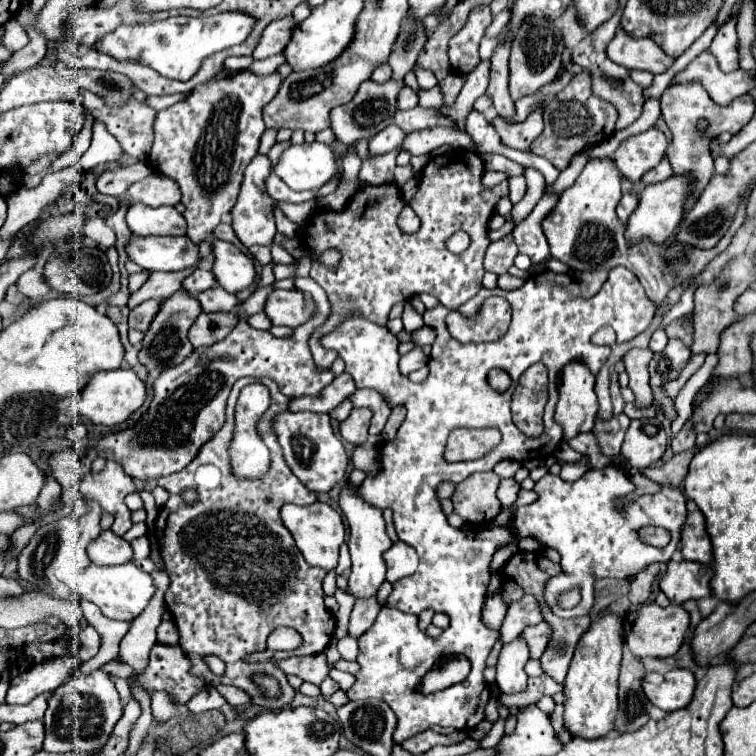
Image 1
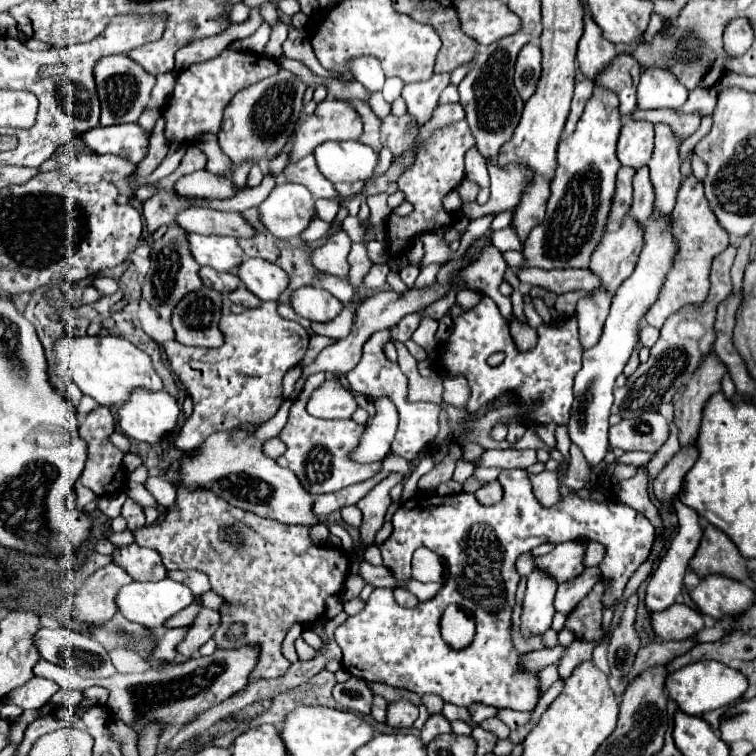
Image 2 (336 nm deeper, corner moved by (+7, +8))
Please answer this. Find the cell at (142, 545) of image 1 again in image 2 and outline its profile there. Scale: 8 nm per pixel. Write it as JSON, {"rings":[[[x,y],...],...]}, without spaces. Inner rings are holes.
{"rings":[[[126,499],[124,507],[122,507],[122,517],[128,521],[128,529],[130,531],[136,531],[136,529],[140,529],[140,527],[146,525],[142,507],[136,501],[132,501],[132,499]]]}

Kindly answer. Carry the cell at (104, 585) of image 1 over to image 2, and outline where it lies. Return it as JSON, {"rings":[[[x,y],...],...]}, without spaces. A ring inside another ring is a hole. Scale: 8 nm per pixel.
{"rings":[[[162,579],[162,581],[146,581],[146,583],[140,583],[140,581],[132,581],[124,587],[120,587],[118,595],[116,595],[116,607],[118,611],[134,621],[134,623],[140,623],[144,627],[158,627],[162,625],[168,617],[172,617],[174,613],[178,613],[180,609],[188,607],[190,603],[194,601],[190,589],[184,585],[184,583],[178,583],[174,579]]]}

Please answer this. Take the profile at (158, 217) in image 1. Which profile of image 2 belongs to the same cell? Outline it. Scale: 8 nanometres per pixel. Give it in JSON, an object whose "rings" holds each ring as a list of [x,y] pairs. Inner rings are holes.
{"rings":[[[200,205],[182,209],[174,217],[174,223],[180,225],[184,231],[200,233],[200,235],[230,235],[230,237],[256,235],[254,229],[242,219],[240,213],[218,211],[218,209],[200,207]]]}

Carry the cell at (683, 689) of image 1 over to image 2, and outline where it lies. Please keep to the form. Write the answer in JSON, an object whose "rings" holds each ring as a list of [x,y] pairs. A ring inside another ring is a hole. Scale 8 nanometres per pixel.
{"rings":[[[700,661],[700,663],[686,665],[680,671],[670,673],[666,677],[664,687],[668,691],[668,697],[678,703],[680,711],[684,711],[688,715],[702,715],[702,713],[714,711],[714,709],[728,705],[728,703],[736,701],[738,697],[742,697],[748,683],[740,671],[736,671],[728,665],[722,665],[718,661]]]}

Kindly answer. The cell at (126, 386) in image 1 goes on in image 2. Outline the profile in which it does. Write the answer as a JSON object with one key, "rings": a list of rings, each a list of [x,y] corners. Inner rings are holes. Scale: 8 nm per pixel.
{"rings":[[[132,391],[130,399],[118,407],[118,427],[134,441],[158,443],[178,421],[180,409],[166,391]]]}

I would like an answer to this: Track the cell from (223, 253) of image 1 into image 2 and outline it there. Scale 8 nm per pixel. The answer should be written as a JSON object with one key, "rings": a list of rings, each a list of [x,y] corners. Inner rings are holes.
{"rings":[[[244,259],[238,265],[236,275],[244,283],[244,287],[252,291],[260,301],[276,301],[288,287],[288,275],[280,267],[266,263],[264,259]]]}

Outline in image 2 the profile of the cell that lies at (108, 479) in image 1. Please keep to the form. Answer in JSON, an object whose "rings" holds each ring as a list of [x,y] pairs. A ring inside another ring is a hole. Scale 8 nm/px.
{"rings":[[[98,407],[94,409],[86,419],[84,423],[80,425],[80,437],[86,441],[88,445],[88,459],[86,459],[86,467],[82,471],[82,477],[80,481],[92,489],[96,493],[96,497],[106,497],[106,495],[112,495],[116,489],[122,489],[124,487],[124,479],[126,479],[126,473],[124,473],[124,465],[122,465],[122,457],[124,453],[114,447],[110,441],[108,441],[108,435],[114,431],[114,415],[110,413],[108,407]]]}

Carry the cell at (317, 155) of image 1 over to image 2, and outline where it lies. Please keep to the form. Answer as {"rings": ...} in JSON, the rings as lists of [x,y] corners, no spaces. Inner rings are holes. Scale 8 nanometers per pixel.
{"rings":[[[326,141],[314,149],[320,173],[332,181],[368,181],[378,161],[378,153],[360,141]]]}

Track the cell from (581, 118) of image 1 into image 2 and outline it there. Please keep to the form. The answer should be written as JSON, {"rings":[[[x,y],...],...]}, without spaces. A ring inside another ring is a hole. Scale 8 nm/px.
{"rings":[[[582,79],[576,83],[576,89],[574,89],[574,99],[572,99],[572,109],[570,109],[570,115],[566,119],[566,125],[564,125],[564,135],[572,135],[574,129],[576,129],[576,123],[578,119],[582,117],[582,111],[584,111],[584,105],[586,101],[592,97],[592,87],[594,83],[590,79]]]}

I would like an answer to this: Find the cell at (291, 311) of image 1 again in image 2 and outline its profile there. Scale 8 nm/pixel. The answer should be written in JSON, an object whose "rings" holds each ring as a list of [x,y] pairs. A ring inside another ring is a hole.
{"rings":[[[300,287],[292,291],[290,299],[296,315],[316,323],[328,323],[342,311],[342,303],[320,287]]]}

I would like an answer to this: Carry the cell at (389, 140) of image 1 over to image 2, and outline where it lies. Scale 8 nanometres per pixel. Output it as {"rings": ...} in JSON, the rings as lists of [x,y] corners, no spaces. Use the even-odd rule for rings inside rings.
{"rings":[[[356,181],[356,183],[336,183],[334,187],[336,187],[336,191],[342,197],[348,197],[348,195],[356,195],[364,187],[364,183],[362,181]]]}

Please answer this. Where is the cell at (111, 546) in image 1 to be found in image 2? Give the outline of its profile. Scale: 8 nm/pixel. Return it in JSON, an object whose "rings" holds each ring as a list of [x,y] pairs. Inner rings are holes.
{"rings":[[[136,543],[116,547],[112,559],[134,579],[134,581],[156,581],[166,577],[164,563],[160,555],[152,549],[140,547]]]}

